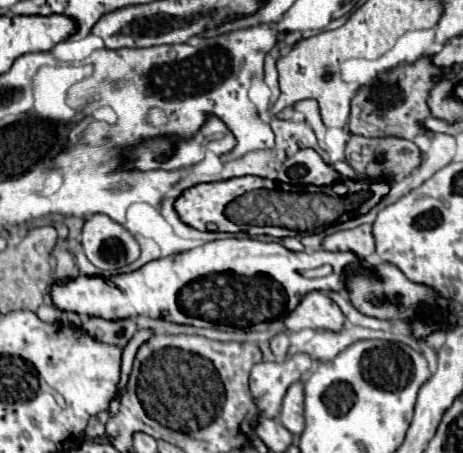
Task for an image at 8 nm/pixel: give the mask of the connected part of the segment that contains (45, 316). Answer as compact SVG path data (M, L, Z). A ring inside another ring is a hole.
M42 305L42 307L38 309L38 317L40 317L42 321L46 321L46 323L56 323L56 321L60 321L62 311L56 309L56 307L50 307L50 305Z

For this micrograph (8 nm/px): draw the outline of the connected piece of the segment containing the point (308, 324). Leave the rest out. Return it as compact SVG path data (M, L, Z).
M312 291L304 295L300 305L284 319L284 327L288 331L302 331L302 329L326 329L326 331L342 331L344 327L344 313L340 307L322 291Z

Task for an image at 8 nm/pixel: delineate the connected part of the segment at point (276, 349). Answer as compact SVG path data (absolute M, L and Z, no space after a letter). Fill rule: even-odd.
M286 331L278 333L272 341L270 341L270 347L272 347L272 353L276 357L286 357L288 353L288 347L290 347L290 335Z

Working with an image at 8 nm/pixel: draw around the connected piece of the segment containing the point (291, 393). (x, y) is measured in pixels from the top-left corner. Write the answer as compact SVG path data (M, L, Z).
M296 381L288 387L278 419L290 433L300 435L304 431L304 383L302 381Z

